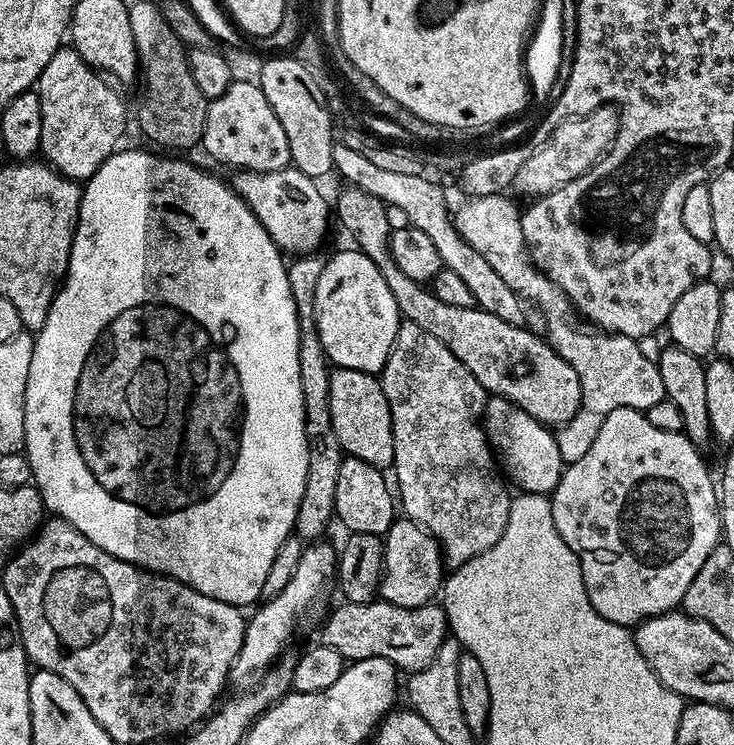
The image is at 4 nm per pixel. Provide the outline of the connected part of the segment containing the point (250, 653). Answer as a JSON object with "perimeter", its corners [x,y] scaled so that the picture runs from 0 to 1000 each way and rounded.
{"perimeter":[[[425,728],[416,734],[411,749],[406,749],[406,765],[401,765],[401,776],[384,791],[371,805],[360,805],[347,817],[345,827],[337,828],[332,840],[332,860],[330,872],[316,890],[315,917],[322,921],[338,921],[345,917],[357,903],[362,902],[383,881],[388,879],[392,863],[398,852],[407,843],[418,838],[440,834],[448,820],[447,788],[454,788],[458,772],[458,753],[460,750],[459,737],[451,736],[443,728]]]}

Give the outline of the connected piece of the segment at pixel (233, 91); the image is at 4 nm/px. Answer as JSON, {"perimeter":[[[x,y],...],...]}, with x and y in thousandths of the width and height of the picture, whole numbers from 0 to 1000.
{"perimeter":[[[317,106],[316,114],[297,132],[283,136],[281,164],[275,184],[275,199],[279,199],[300,220],[312,220],[316,228],[334,231],[372,231],[394,224],[395,191],[390,191],[390,179],[384,174],[384,164],[379,164],[379,153],[368,148],[368,137],[362,137],[362,126],[357,126],[353,111],[338,107]]]}

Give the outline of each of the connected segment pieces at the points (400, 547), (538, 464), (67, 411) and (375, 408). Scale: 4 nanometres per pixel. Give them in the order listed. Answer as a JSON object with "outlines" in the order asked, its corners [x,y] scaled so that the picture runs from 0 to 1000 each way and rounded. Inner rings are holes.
{"outlines":[[[[554,695],[535,698],[520,723],[523,770],[518,774],[516,804],[554,816],[590,809],[608,777],[608,748],[598,728],[579,709]]],[[[670,532],[661,541],[657,573],[685,635],[708,651],[710,659],[745,664],[757,655],[771,624],[760,604],[756,581],[745,570],[733,568],[693,537]]],[[[185,199],[159,201],[134,223],[134,228],[113,248],[109,259],[109,286],[104,294],[104,313],[93,348],[93,362],[74,405],[68,411],[68,421],[63,432],[48,447],[46,481],[41,481],[41,507],[35,513],[35,545],[33,560],[33,604],[41,626],[44,627],[44,644],[60,671],[60,681],[72,694],[95,701],[101,711],[106,711],[128,733],[144,738],[144,744],[155,744],[155,749],[166,749],[189,762],[200,762],[221,773],[234,773],[251,784],[257,784],[270,797],[281,797],[286,803],[297,803],[297,808],[334,813],[347,812],[356,804],[357,785],[362,783],[362,770],[368,770],[368,758],[372,757],[379,737],[390,722],[399,718],[406,690],[406,674],[411,674],[411,658],[417,652],[417,577],[414,576],[414,546],[411,545],[411,513],[406,507],[406,459],[409,458],[409,434],[403,426],[403,407],[395,395],[392,361],[388,345],[376,326],[362,314],[357,298],[346,293],[341,277],[309,246],[305,247],[294,236],[255,220],[251,215],[233,215],[233,208],[218,207],[211,209],[207,204],[189,204]]],[[[452,494],[450,502],[450,566],[455,570],[455,583],[460,583],[460,593],[469,608],[519,631],[535,627],[537,577],[531,561],[531,545],[526,540],[526,529],[520,523],[516,509],[508,501],[475,494]]]]}

